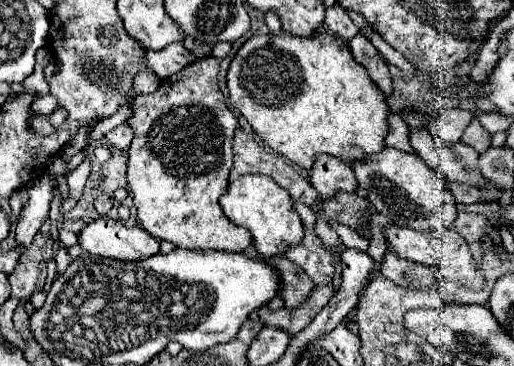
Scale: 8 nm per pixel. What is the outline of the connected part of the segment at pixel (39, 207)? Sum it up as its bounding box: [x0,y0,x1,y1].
[16,174,54,250]

